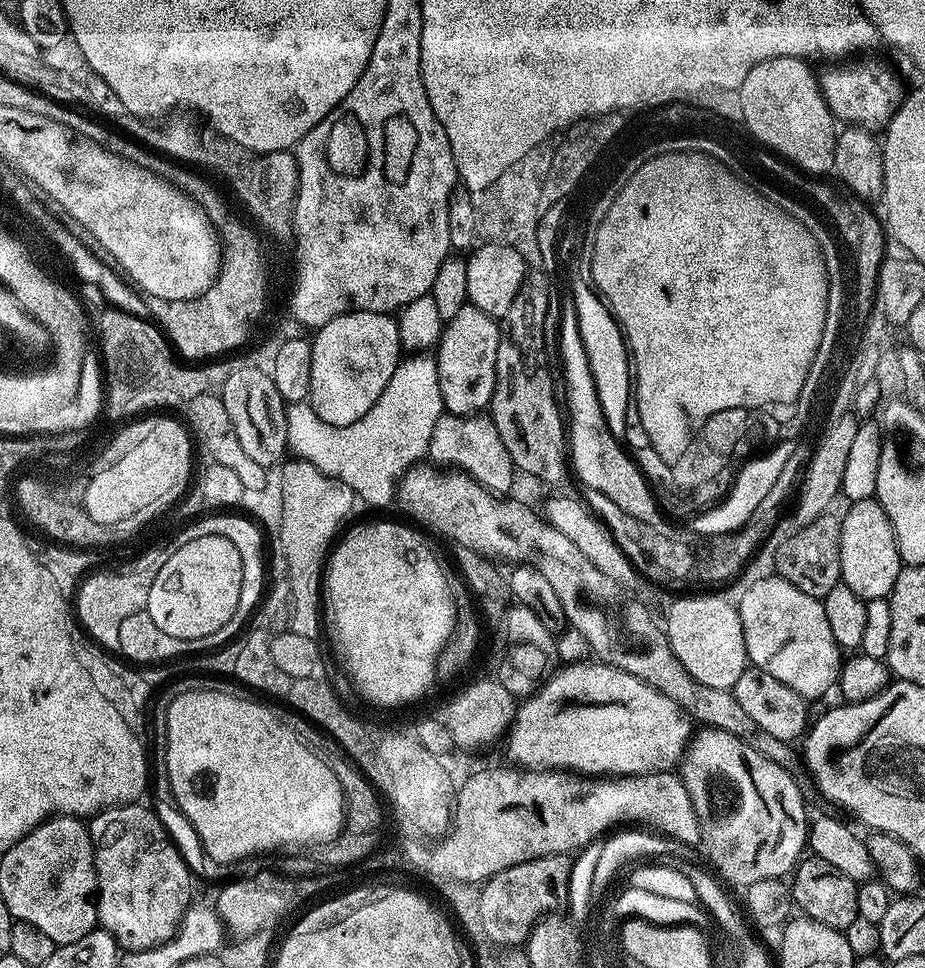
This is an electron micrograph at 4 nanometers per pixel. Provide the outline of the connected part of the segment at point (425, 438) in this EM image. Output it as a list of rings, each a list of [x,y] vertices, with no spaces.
[[[430,354],[409,356],[412,356],[409,360],[408,357],[401,359],[378,402],[350,426],[330,426],[322,422],[308,402],[288,404],[286,408],[288,448],[330,478],[349,482],[380,507],[390,497],[400,468],[420,455],[424,443],[429,443],[430,434],[434,434],[438,418],[445,415],[436,362],[430,362]]]

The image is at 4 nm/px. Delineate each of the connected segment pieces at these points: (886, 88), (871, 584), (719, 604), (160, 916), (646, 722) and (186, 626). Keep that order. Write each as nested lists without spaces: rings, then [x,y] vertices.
[[[856,64],[853,68],[836,68],[828,72],[820,80],[820,90],[828,109],[832,111],[837,121],[848,120],[851,125],[867,128],[869,130],[883,129],[900,101],[906,95],[906,87],[888,68],[875,68],[872,64]]]
[[[873,498],[871,500],[857,500],[847,505],[848,513],[843,513],[840,522],[840,575],[843,583],[850,586],[850,590],[854,590],[854,594],[858,594],[865,600],[883,600],[891,593],[894,582],[898,578],[902,561],[898,554],[898,546],[894,538],[894,530],[890,526],[890,520],[884,507],[880,505],[879,500]]]
[[[684,594],[681,600],[676,600],[668,608],[668,628],[666,627],[667,643],[675,656],[675,663],[680,665],[689,672],[693,679],[701,683],[702,686],[716,687],[721,689],[732,690],[735,689],[736,683],[740,675],[744,673],[744,669],[749,667],[750,661],[748,659],[746,642],[743,638],[743,626],[740,621],[740,616],[737,612],[737,605],[731,600],[723,600],[720,596],[692,596],[696,594]]]
[[[133,802],[131,804],[121,804],[118,808],[106,808],[103,812],[97,812],[91,817],[90,831],[92,834],[92,849],[96,851],[96,887],[98,895],[96,898],[96,915],[99,927],[104,931],[112,933],[118,941],[121,949],[128,952],[141,952],[147,948],[155,948],[157,944],[164,944],[172,939],[180,926],[180,919],[184,917],[184,911],[193,900],[194,887],[192,888],[192,876],[188,873],[188,864],[180,857],[178,849],[172,845],[172,840],[168,837],[168,832],[164,829],[164,824],[148,808],[143,808],[143,803]]]
[[[572,662],[565,668],[560,668],[544,685],[537,687],[517,707],[514,713],[514,723],[507,733],[508,752],[517,760],[519,767],[524,770],[567,770],[572,774],[583,774],[588,778],[629,778],[632,776],[643,776],[647,772],[666,772],[675,769],[683,761],[686,749],[690,744],[690,737],[693,735],[689,717],[682,709],[666,694],[660,693],[654,686],[648,685],[646,681],[639,680],[634,674],[618,669],[613,665],[603,662],[594,664],[580,664],[584,662]]]
[[[221,536],[197,538],[194,542],[182,546],[176,554],[171,555],[170,560],[158,570],[157,577],[150,586],[146,610],[164,633],[182,642],[204,640],[215,632],[216,635],[223,633],[226,622],[230,622],[230,618],[235,614],[242,570],[242,558],[238,558],[238,550],[234,547],[234,542]]]

